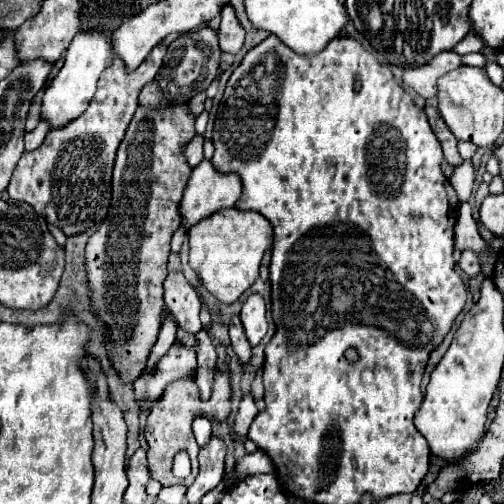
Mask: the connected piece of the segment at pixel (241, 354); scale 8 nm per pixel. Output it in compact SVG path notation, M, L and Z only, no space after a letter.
M234 316L230 322L230 346L232 346L234 354L238 356L238 362L242 366L248 366L248 362L252 358L252 346L248 344L248 338L244 336L244 328L242 328L238 316Z

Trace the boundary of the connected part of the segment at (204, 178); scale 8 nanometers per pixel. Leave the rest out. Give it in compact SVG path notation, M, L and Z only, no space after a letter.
M202 160L188 178L184 188L184 196L180 200L180 218L182 228L190 228L196 222L204 220L206 216L222 210L232 208L234 202L240 198L240 180L234 174L220 176L210 164L210 160Z

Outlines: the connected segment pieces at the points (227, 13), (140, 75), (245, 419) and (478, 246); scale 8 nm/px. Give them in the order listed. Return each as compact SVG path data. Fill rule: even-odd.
M224 6L220 12L222 20L220 20L220 28L218 28L218 40L220 40L220 48L222 52L230 52L236 54L242 44L244 44L244 36L246 32L242 30L240 22L236 20L232 6Z
M158 44L132 74L126 74L122 62L114 60L102 72L88 110L64 128L48 132L38 150L22 154L14 168L8 194L14 200L30 204L50 224L62 228L66 236L80 234L90 226L100 224L106 218L112 196L110 182L118 144L138 108L140 90L156 78L164 54L166 46Z
M246 394L240 402L240 408L238 408L238 414L236 414L236 420L234 420L234 434L236 436L246 436L248 434L248 428L252 424L252 420L256 418L258 414L258 408L256 408L256 402L250 394Z
M461 202L456 215L456 224L454 227L455 248L458 248L460 251L470 248L470 250L476 252L476 256L490 256L488 254L488 248L490 246L478 234L478 226L476 226L476 222L472 218L470 204L468 202Z

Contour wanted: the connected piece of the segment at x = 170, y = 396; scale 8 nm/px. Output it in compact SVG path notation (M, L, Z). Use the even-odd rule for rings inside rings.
M220 366L216 368L216 376L214 376L214 388L212 388L212 396L210 400L200 400L198 394L198 384L194 378L182 378L176 380L172 384L168 384L166 392L162 394L162 398L158 402L154 402L148 422L144 426L144 438L148 442L148 468L154 480L158 480L162 486L172 486L172 484L186 484L190 486L192 480L198 474L198 444L194 440L192 434L192 420L196 416L204 416L212 422L224 422L230 416L230 404L232 404L232 384L230 384L230 376L228 372L220 370ZM176 452L186 452L190 456L190 464L192 464L192 472L188 478L178 480L172 474L172 460L176 456Z

